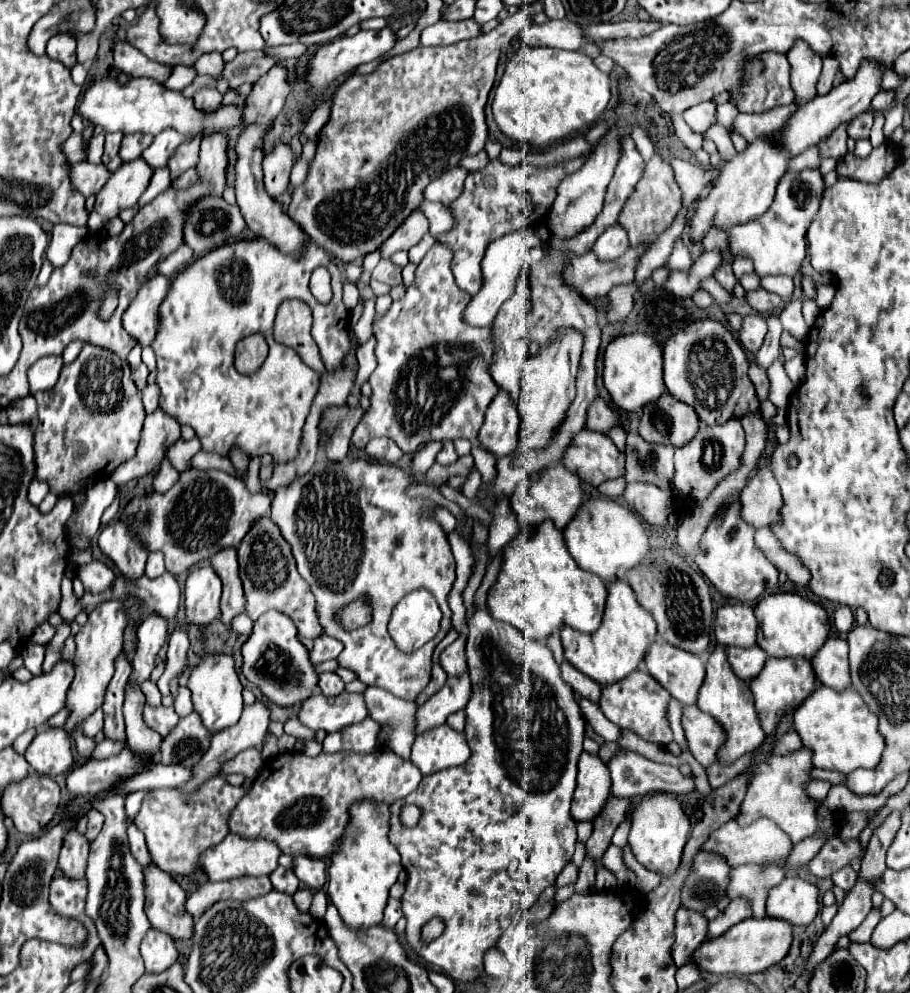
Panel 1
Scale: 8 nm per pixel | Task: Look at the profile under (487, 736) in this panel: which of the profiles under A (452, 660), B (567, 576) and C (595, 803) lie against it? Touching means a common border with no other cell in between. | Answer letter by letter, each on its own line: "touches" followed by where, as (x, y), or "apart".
A: touches (464, 653)
B: touches (502, 620)
C: touches (575, 789)

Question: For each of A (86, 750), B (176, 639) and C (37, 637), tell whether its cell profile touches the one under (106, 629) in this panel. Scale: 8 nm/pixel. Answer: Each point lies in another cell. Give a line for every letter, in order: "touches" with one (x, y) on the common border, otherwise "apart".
A: touches (74, 727)
B: apart
C: apart

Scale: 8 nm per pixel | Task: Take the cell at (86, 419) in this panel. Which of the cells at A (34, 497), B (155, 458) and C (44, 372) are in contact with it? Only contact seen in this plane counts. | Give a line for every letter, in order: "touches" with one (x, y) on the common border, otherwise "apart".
A: touches (42, 483)
B: touches (135, 449)
C: touches (53, 385)

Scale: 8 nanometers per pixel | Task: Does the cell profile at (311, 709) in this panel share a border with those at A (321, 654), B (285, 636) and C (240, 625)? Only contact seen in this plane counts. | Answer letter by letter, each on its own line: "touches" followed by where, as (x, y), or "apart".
A: apart
B: touches (308, 698)
C: apart

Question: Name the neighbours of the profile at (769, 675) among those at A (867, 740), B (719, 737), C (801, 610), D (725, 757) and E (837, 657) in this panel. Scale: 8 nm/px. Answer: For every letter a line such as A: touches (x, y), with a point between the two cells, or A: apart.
A: touches (805, 699)
B: apart
C: touches (790, 657)
D: touches (756, 710)
E: touches (813, 670)

